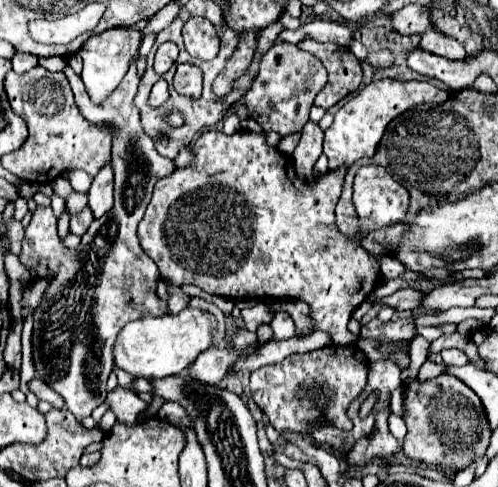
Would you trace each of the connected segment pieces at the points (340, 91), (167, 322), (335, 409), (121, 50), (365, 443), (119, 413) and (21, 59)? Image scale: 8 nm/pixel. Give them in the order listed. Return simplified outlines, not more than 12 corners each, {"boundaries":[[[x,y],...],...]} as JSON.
{"boundaries":[[[300,41],[328,69],[328,85],[316,95],[330,109],[360,87],[362,67],[350,49]],[[200,309],[122,327],[114,365],[132,377],[184,373],[212,345]],[[358,345],[294,353],[252,371],[280,437],[312,425],[350,431],[364,391]],[[108,29],[78,51],[82,81],[102,103],[138,57],[142,31]],[[390,409],[376,413],[374,433],[350,449],[348,465],[364,465],[398,451],[388,431]],[[110,391],[116,423],[136,425],[136,415],[148,409],[134,391]],[[16,53],[12,71],[24,71],[38,65],[38,57]]]}

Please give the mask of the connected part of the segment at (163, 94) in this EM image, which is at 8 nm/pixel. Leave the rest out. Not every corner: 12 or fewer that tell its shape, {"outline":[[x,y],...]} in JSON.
{"outline":[[164,79],[152,87],[150,105],[160,107],[168,99]]}

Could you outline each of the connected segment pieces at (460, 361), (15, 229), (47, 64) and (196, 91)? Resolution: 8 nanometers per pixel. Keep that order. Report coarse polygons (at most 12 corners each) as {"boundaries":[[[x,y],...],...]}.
{"boundaries":[[[444,349],[446,365],[466,365],[468,357],[460,349]],[[20,221],[8,227],[6,237],[14,255],[20,253],[24,227]],[[42,57],[42,67],[62,72],[68,65],[64,57]],[[193,64],[176,67],[172,85],[180,95],[202,95],[202,71]]]}

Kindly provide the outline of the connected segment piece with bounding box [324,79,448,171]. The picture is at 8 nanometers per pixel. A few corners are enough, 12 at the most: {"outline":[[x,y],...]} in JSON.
{"outline":[[428,81],[366,85],[324,131],[328,171],[372,157],[400,113],[442,103]]}

